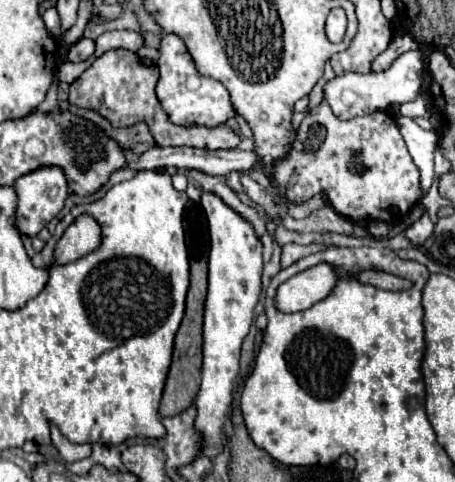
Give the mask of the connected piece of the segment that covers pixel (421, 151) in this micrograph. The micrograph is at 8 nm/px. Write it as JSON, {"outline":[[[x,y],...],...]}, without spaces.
{"outline":[[[398,116],[396,124],[406,140],[406,146],[420,170],[420,182],[432,184],[434,180],[434,150],[438,142],[438,134],[432,130],[422,130],[412,118]]]}

